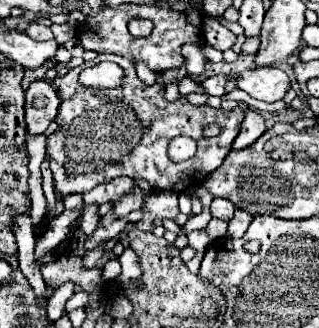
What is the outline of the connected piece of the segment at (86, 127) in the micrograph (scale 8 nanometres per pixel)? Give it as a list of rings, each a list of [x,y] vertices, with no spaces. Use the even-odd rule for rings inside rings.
[[[118,58],[118,66],[124,70],[124,80],[122,80],[122,86],[116,88],[116,90],[90,90],[86,86],[80,84],[78,80],[78,74],[80,74],[80,68],[72,68],[68,70],[68,74],[64,76],[56,76],[52,80],[52,86],[56,88],[58,96],[60,96],[60,106],[62,106],[62,112],[58,110],[58,116],[56,116],[56,132],[48,136],[48,162],[50,162],[50,168],[54,172],[54,188],[56,192],[60,192],[62,196],[66,194],[84,194],[88,190],[92,190],[94,186],[98,184],[104,184],[104,182],[110,182],[112,178],[116,176],[132,176],[132,178],[144,178],[150,182],[150,186],[154,190],[176,190],[176,192],[182,192],[186,188],[192,188],[192,186],[198,186],[206,180],[208,174],[212,174],[222,162],[224,158],[228,156],[228,152],[232,150],[232,142],[234,138],[238,136],[240,132],[240,124],[244,120],[244,110],[242,108],[234,108],[234,110],[214,110],[210,108],[208,104],[204,106],[192,106],[186,96],[180,96],[174,104],[166,102],[164,100],[164,88],[154,84],[154,86],[144,86],[138,76],[136,76],[136,70],[132,66],[132,62],[128,62],[126,58]],[[210,122],[216,122],[222,126],[222,134],[216,136],[216,138],[204,138],[202,136],[202,128]],[[178,134],[184,134],[184,136],[190,136],[198,142],[198,152],[194,158],[186,160],[186,162],[172,162],[168,158],[168,142],[178,136]]]

